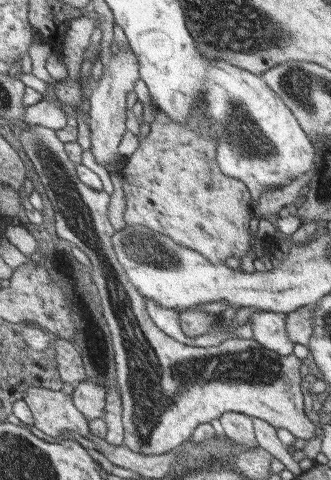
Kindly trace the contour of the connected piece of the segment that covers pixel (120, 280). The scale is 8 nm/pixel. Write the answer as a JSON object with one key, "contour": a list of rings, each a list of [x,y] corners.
{"contour":[[[26,124],[16,131],[17,134],[18,132],[23,153],[31,161],[33,171],[37,174],[39,183],[43,185],[45,195],[51,203],[57,237],[79,247],[91,261],[91,269],[93,269],[91,277],[93,283],[97,285],[101,315],[105,317],[111,335],[115,379],[121,391],[122,445],[137,454],[161,455],[181,445],[187,437],[191,437],[193,429],[199,423],[204,424],[211,419],[219,419],[221,413],[228,411],[262,419],[276,430],[287,430],[293,437],[302,440],[314,437],[315,425],[303,411],[303,395],[299,391],[301,360],[293,354],[282,356],[272,349],[265,349],[265,346],[259,345],[257,341],[253,341],[253,338],[234,337],[224,340],[217,346],[196,347],[165,335],[149,317],[145,297],[141,297],[141,293],[133,287],[115,257],[110,241],[115,229],[107,217],[109,195],[103,190],[96,192],[79,181],[76,176],[76,164],[65,155],[64,143],[55,136],[55,131],[39,125]]]}

